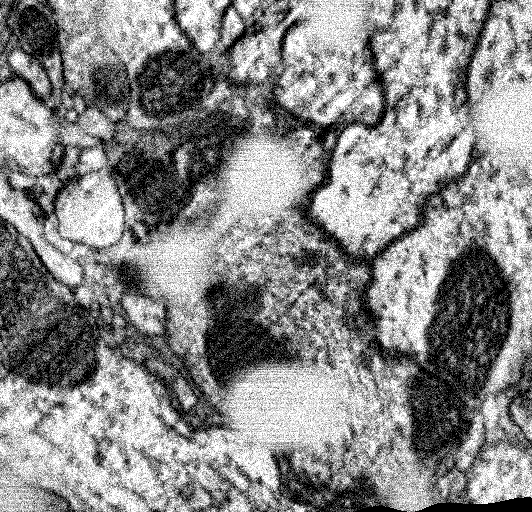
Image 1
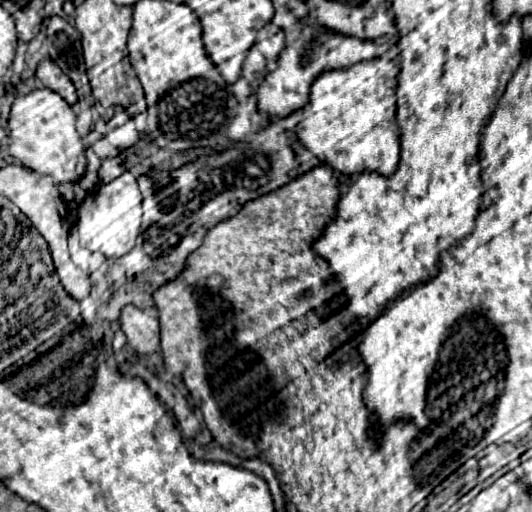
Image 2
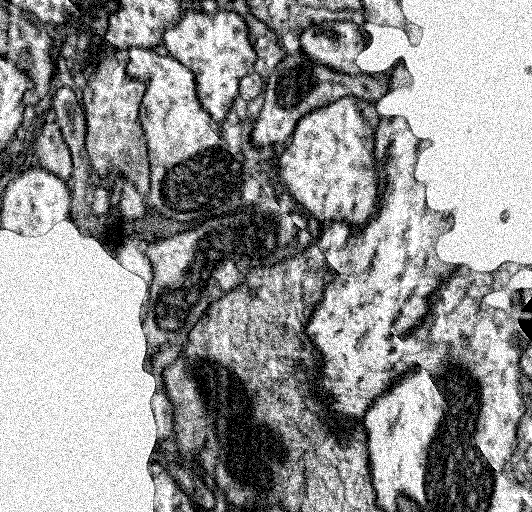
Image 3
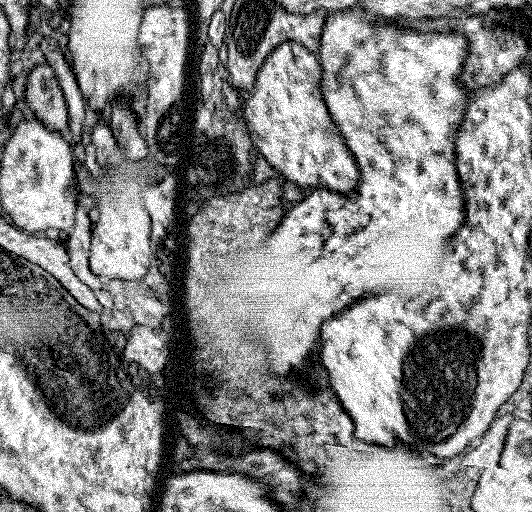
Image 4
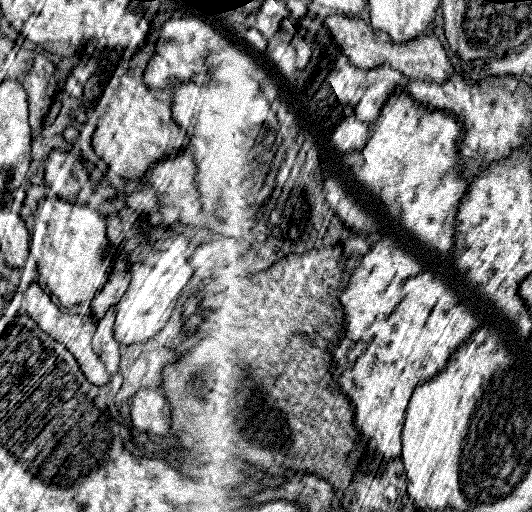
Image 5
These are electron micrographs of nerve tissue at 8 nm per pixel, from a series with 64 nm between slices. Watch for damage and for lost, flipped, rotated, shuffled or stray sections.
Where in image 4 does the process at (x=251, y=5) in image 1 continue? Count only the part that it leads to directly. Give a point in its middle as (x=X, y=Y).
(x=217, y=30)

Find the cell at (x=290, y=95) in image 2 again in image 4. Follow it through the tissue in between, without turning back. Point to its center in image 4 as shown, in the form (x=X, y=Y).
(x=254, y=25)

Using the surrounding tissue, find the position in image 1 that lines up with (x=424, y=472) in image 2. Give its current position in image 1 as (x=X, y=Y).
(x=426, y=427)

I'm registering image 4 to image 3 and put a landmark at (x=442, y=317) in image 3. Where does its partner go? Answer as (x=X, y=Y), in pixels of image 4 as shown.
(x=449, y=265)

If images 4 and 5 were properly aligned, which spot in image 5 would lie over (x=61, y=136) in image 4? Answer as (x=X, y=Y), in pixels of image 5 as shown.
(x=89, y=211)

